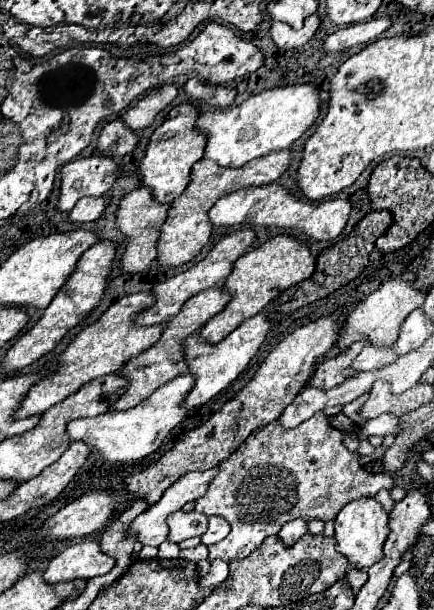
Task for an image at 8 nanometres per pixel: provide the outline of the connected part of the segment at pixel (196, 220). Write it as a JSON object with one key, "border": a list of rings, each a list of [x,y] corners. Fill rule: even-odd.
{"border":[[[289,151],[269,153],[267,157],[249,161],[247,165],[243,165],[239,169],[225,169],[225,167],[219,167],[217,163],[211,163],[209,159],[197,161],[191,169],[191,181],[187,185],[187,191],[183,191],[171,203],[171,207],[167,211],[167,219],[161,225],[159,239],[157,239],[157,259],[155,259],[155,263],[159,267],[177,267],[177,265],[191,261],[203,249],[203,245],[209,241],[213,227],[207,219],[207,211],[213,207],[213,203],[217,199],[233,193],[233,191],[277,181],[283,175],[283,171],[287,169],[289,161],[291,161]]]}

